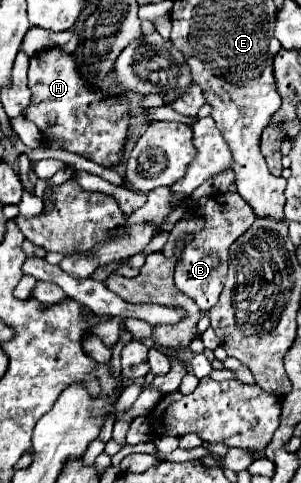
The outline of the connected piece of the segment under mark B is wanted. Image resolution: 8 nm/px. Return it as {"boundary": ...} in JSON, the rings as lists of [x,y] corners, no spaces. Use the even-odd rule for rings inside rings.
{"boundary":[[[216,193],[204,207],[194,207],[190,219],[182,219],[174,229],[184,225],[182,231],[194,233],[194,239],[184,247],[182,259],[176,265],[176,287],[192,297],[202,311],[210,309],[222,291],[222,279],[228,271],[228,247],[254,223],[256,215],[252,207],[238,193]],[[222,233],[222,235],[220,235]],[[222,245],[222,247],[220,247]]]}

